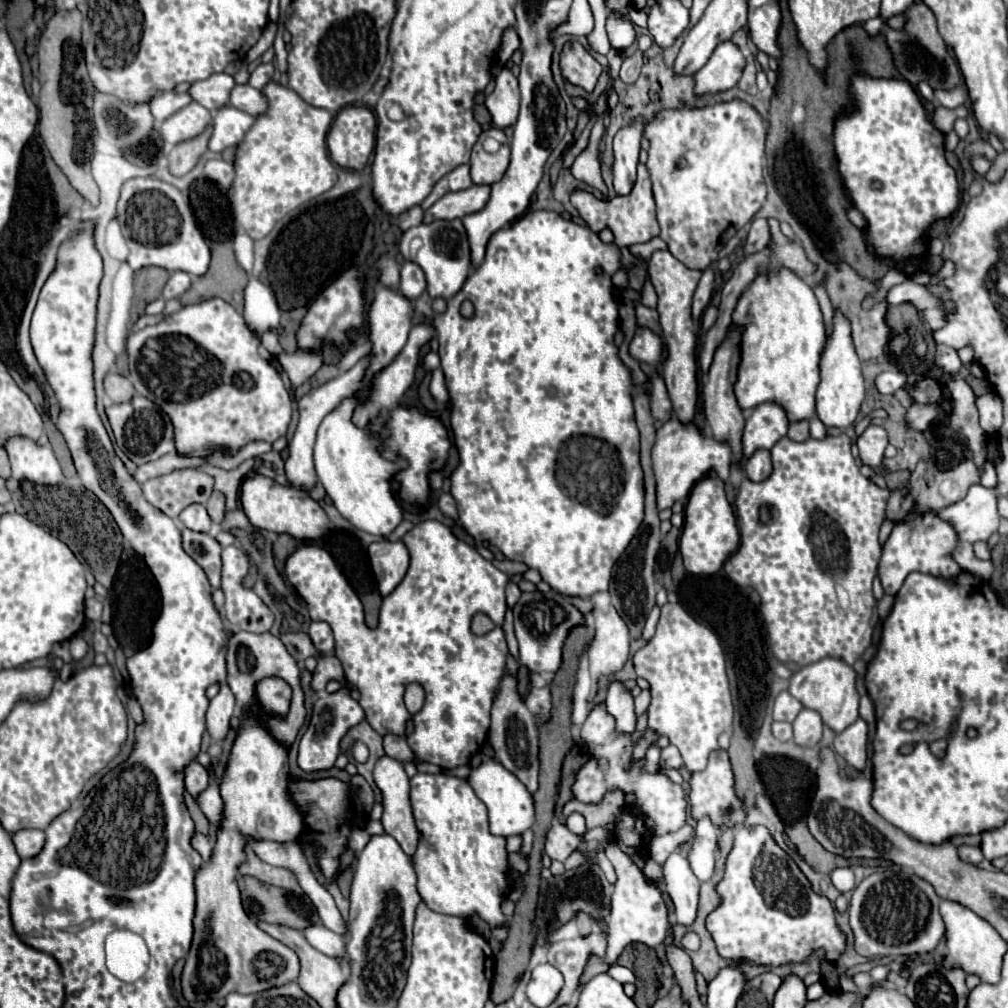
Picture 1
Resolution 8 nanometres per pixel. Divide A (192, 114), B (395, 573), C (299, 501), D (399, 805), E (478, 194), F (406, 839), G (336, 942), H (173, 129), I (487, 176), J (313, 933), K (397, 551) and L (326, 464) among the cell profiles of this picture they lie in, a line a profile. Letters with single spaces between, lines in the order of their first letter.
A H
B K
C
D F
E
G J
I
L

